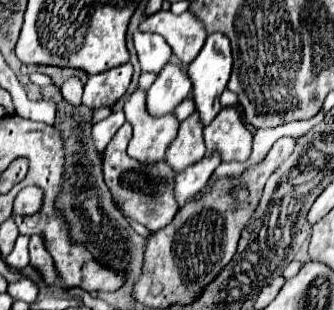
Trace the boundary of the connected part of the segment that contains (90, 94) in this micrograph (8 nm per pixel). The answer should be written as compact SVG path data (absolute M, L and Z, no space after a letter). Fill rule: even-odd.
M125 63L121 67L113 67L105 73L97 73L89 77L89 81L85 83L83 103L93 109L111 107L117 99L125 95L131 75L133 75L133 65Z

